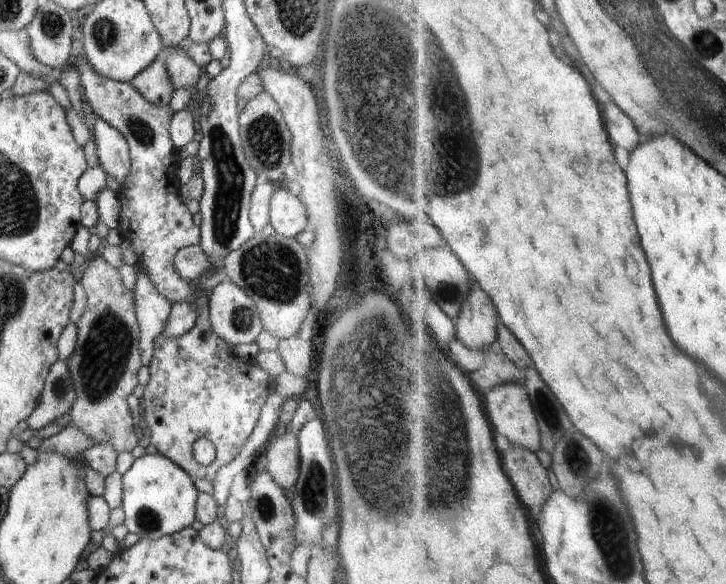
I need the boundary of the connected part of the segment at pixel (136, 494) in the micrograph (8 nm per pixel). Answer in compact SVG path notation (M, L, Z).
M160 453L135 458L122 476L121 507L125 514L124 526L140 539L157 539L190 527L196 520L197 494L191 476L175 462Z

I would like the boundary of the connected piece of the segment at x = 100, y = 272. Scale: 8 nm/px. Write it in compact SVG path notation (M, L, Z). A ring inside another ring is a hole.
M101 253L89 258L80 279L87 303L76 325L77 341L74 352L67 360L77 396L68 412L72 416L72 424L89 436L94 444L108 439L117 454L121 451L130 452L139 444L140 432L132 425L132 409L128 407L126 397L138 386L138 369L143 365L139 351L141 332L135 315L133 292L124 286L119 270L112 267Z

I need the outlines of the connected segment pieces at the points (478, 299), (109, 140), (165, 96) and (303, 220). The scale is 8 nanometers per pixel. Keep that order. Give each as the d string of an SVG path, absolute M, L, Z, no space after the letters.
M475 284L467 302L464 303L461 316L456 320L457 336L469 348L483 350L494 348L499 340L499 310L493 298L480 284Z
M98 117L93 126L98 156L96 164L100 164L107 176L116 178L116 182L122 186L129 175L131 165L129 144L124 135L104 119Z
M157 58L129 82L152 104L169 105L175 88L169 79L163 59Z
M276 190L270 199L269 223L282 236L302 233L308 223L307 212L299 196L288 190Z

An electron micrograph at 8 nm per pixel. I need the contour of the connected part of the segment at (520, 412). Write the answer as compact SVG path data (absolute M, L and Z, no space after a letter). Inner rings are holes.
M506 383L486 394L486 407L498 434L508 438L512 444L530 449L532 452L542 450L541 426L536 416L529 390L522 383Z

